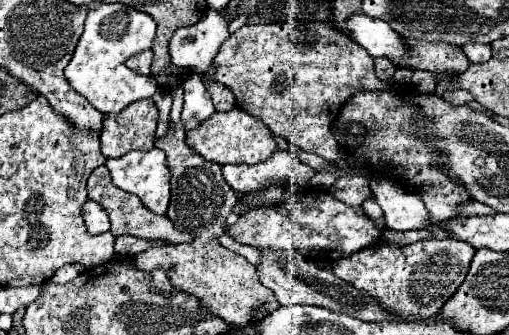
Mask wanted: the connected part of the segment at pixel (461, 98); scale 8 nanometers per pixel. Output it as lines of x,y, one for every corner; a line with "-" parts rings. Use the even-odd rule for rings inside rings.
446,89
446,93
442,93
442,97
452,105
466,105
466,103
474,101
472,93
466,91
466,89
452,89
452,91

